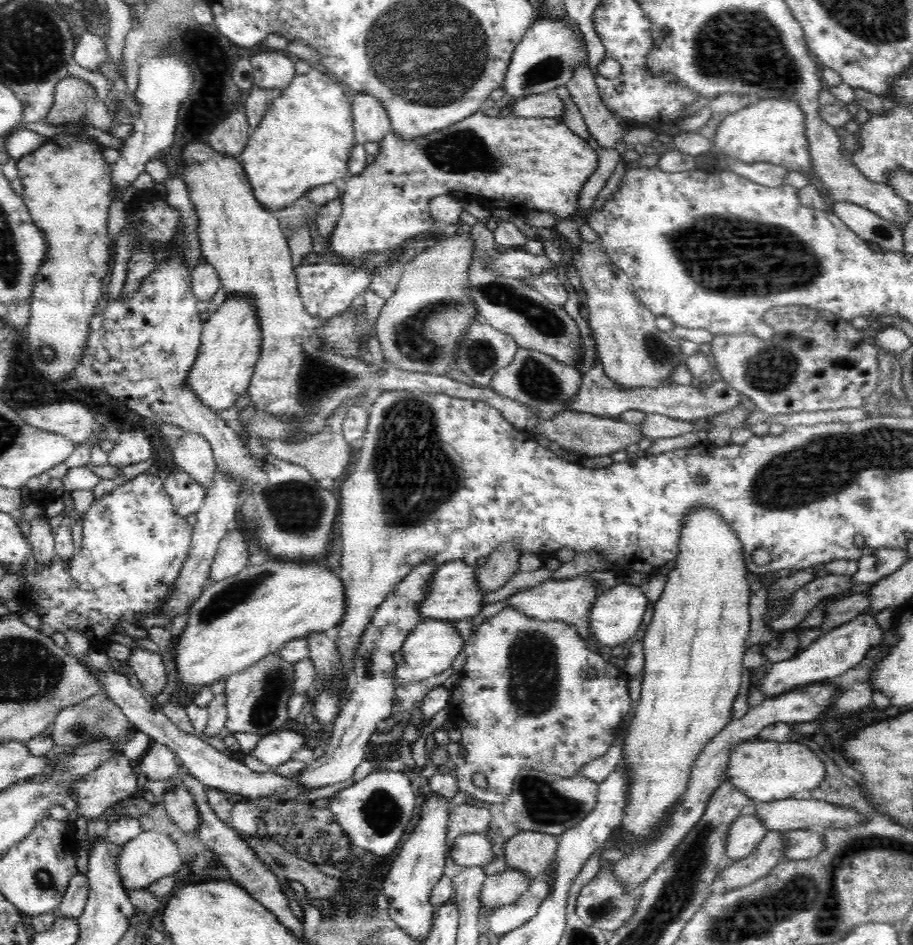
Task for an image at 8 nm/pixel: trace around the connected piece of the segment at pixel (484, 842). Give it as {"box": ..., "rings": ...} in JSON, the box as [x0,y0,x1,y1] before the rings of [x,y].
{"box":[449,833,494,868],"rings":[[[468,833],[451,841],[449,853],[457,866],[483,868],[492,862],[494,846],[485,833]]]}

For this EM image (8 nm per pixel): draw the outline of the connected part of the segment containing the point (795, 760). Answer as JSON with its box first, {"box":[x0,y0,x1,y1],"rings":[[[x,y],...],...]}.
{"box":[725,737,825,803],"rings":[[[758,737],[733,745],[729,766],[725,770],[726,782],[757,803],[785,800],[798,792],[814,791],[820,787],[824,776],[825,765],[806,745],[789,741],[760,741]]]}

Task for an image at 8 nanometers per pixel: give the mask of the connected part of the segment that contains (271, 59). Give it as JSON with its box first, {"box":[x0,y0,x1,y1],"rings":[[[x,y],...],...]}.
{"box":[250,51,297,89],"rings":[[[265,51],[250,58],[254,67],[254,84],[260,88],[285,89],[297,75],[294,63],[280,51]]]}

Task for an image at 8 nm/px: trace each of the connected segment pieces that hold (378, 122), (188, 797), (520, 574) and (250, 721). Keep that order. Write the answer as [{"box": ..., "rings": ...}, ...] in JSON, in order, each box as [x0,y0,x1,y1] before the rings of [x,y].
[{"box":[351,92,392,144],"rings":[[[358,92],[351,105],[355,142],[358,144],[380,142],[392,129],[386,109],[375,96]]]},{"box":[160,786,200,834],"rings":[[[174,786],[160,799],[162,806],[178,826],[180,833],[195,834],[200,815],[192,794],[184,786]]]},{"box":[483,565,553,606],"rings":[[[544,565],[535,571],[526,572],[519,570],[504,586],[487,593],[486,599],[483,600],[483,606],[492,604],[492,602],[498,602],[498,600],[505,600],[509,596],[542,584],[544,581],[549,580],[552,573],[553,571],[549,571]]]},{"box":[225,653,294,737],"rings":[[[277,653],[268,654],[225,680],[225,705],[227,722],[225,728],[231,734],[254,733],[264,737],[283,729],[289,719],[287,704],[294,690],[294,663],[284,660]]]}]

